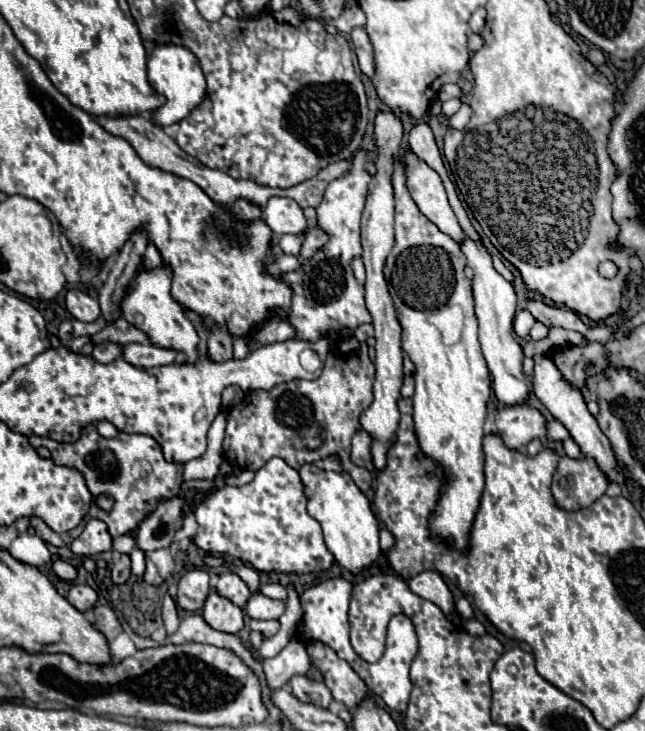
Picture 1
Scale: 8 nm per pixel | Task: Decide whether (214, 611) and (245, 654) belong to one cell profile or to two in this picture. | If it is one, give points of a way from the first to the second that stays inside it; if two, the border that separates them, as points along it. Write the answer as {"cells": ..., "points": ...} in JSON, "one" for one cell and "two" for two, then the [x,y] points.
{"cells":"two","points":[[201,613],[202,617],[205,619],[205,622],[209,624],[211,628],[214,628],[219,632],[226,632],[227,634],[238,634]]}

